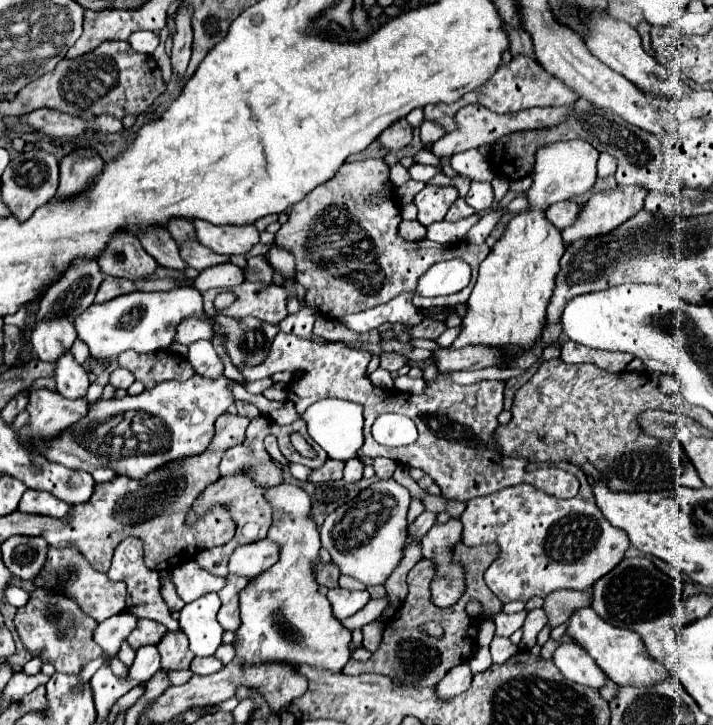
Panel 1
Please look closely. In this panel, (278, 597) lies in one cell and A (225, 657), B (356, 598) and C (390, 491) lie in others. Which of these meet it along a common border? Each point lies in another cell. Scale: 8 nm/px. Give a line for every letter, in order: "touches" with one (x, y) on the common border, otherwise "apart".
A: touches (234, 651)
B: touches (332, 609)
C: touches (319, 536)

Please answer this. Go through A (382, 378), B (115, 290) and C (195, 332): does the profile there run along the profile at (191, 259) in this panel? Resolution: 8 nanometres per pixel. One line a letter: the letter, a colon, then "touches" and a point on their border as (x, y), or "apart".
A: apart
B: apart
C: apart

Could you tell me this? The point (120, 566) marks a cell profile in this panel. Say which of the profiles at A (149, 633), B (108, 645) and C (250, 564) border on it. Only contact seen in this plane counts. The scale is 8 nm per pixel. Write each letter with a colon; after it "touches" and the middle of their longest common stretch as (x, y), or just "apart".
A: touches (156, 621)
B: touches (132, 613)
C: apart

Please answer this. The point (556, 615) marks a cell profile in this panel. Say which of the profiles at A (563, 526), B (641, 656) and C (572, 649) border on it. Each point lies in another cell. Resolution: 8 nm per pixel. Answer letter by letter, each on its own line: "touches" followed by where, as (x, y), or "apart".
A: touches (566, 589)
B: touches (576, 609)
C: apart

